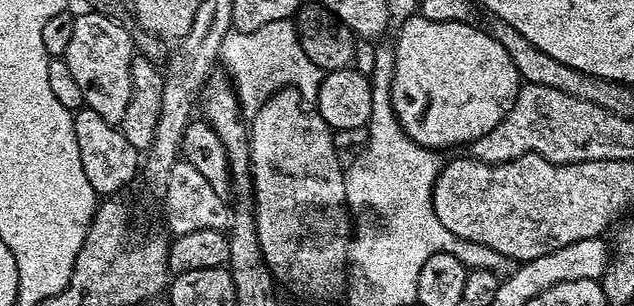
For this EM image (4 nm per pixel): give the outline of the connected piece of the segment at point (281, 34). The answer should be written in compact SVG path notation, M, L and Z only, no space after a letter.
M291 21L265 23L265 27L257 27L257 31L248 33L232 31L223 40L219 55L221 65L227 68L231 76L230 84L247 119L254 117L258 109L279 89L296 89L304 101L314 102L323 82L324 70L316 67L313 59L301 51L299 36Z

